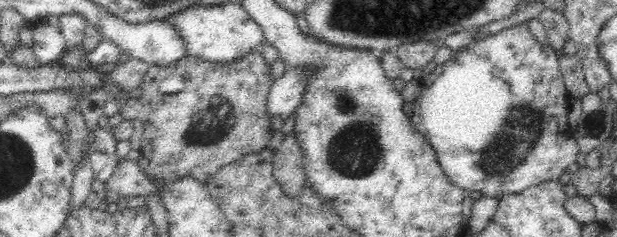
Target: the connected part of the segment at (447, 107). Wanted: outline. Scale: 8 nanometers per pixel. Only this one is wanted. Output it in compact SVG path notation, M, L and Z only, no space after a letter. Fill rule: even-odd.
M524 21L485 40L470 44L455 52L454 56L447 60L447 63L437 66L434 72L418 77L421 84L421 93L414 101L416 107L413 110L413 116L410 118L412 124L418 132L423 134L425 140L436 152L437 161L441 164L448 180L452 184L465 189L467 193L497 198L507 194L518 194L528 187L557 180L559 176L566 172L566 168L570 164L576 162L579 154L573 131L570 130L566 122L566 98L569 98L570 94L560 71L557 52L550 45L539 44L530 32L528 23L528 21Z

